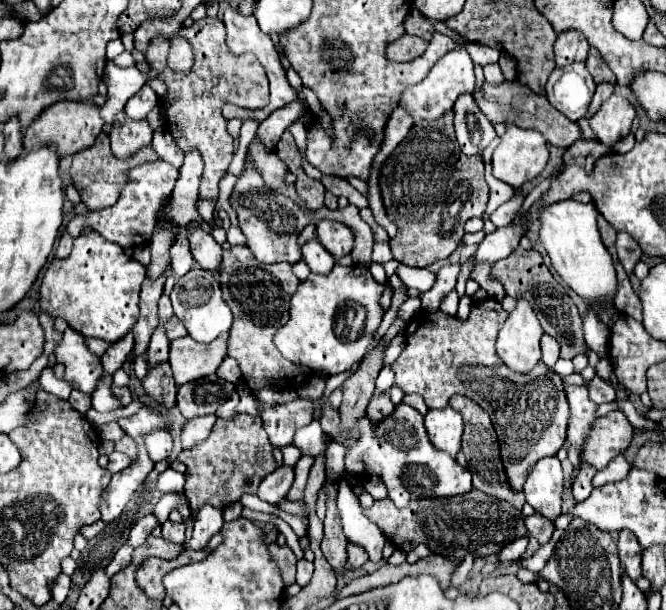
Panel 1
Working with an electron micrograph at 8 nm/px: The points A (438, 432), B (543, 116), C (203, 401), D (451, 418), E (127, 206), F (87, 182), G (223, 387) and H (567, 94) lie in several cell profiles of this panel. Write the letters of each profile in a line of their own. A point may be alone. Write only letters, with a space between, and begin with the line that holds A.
A D
B
C G
E
F
H

